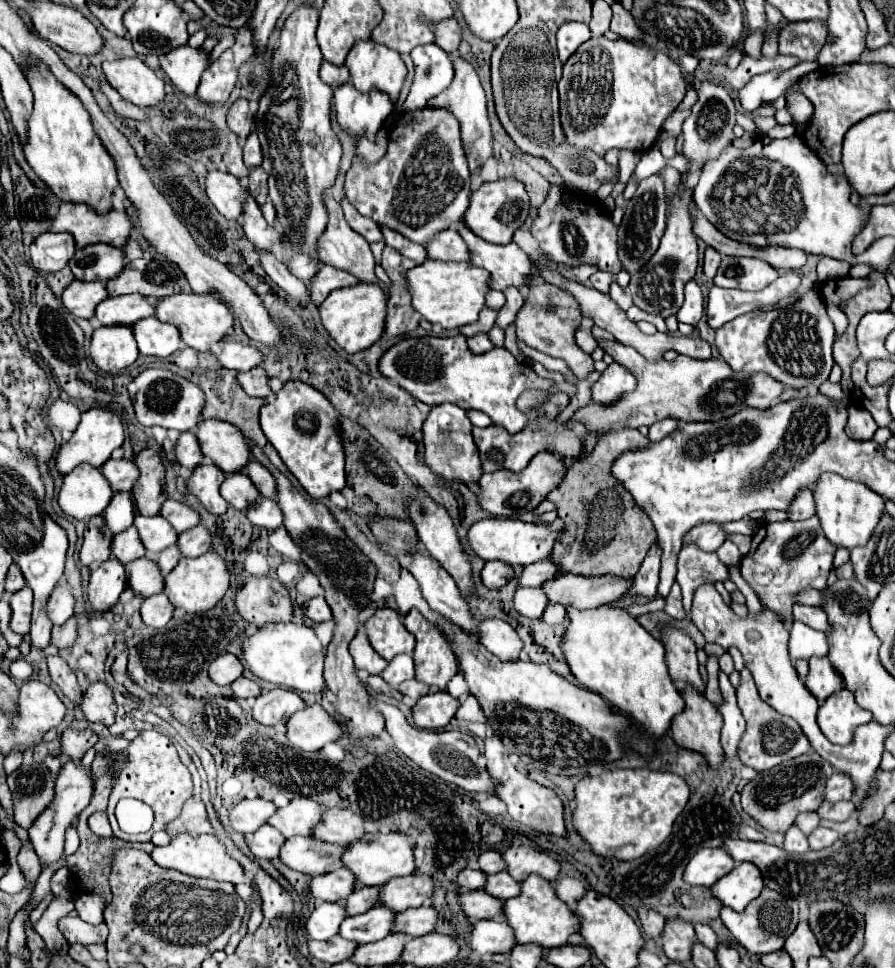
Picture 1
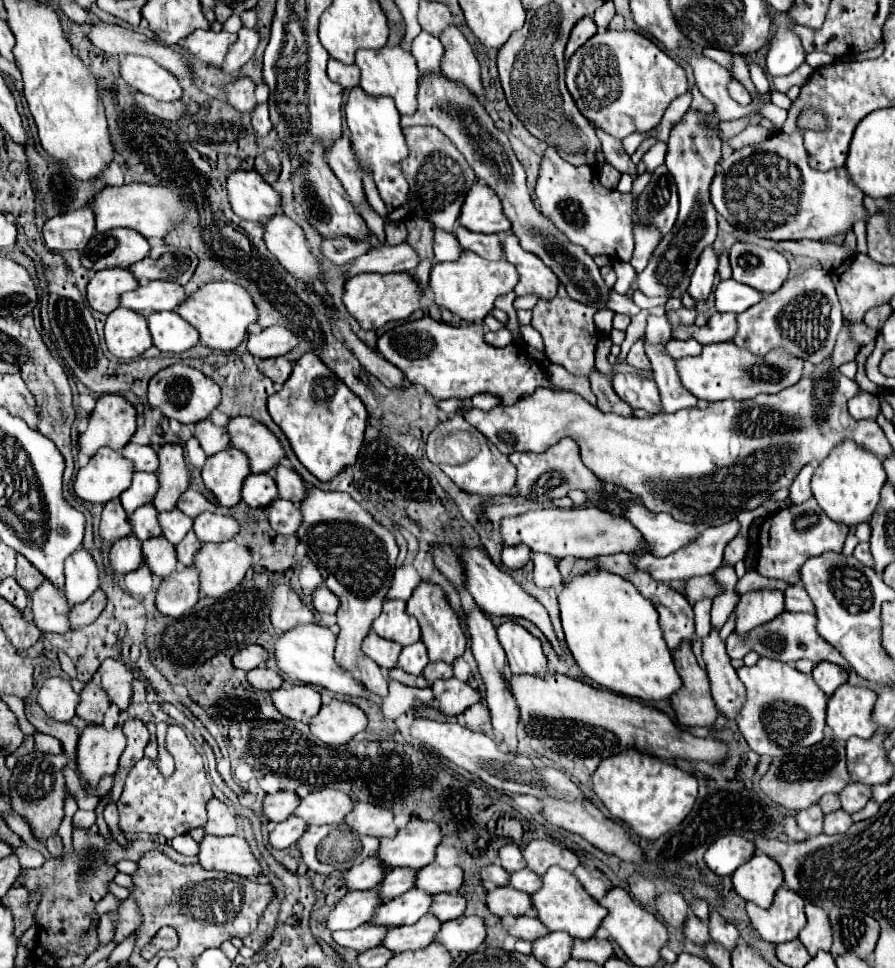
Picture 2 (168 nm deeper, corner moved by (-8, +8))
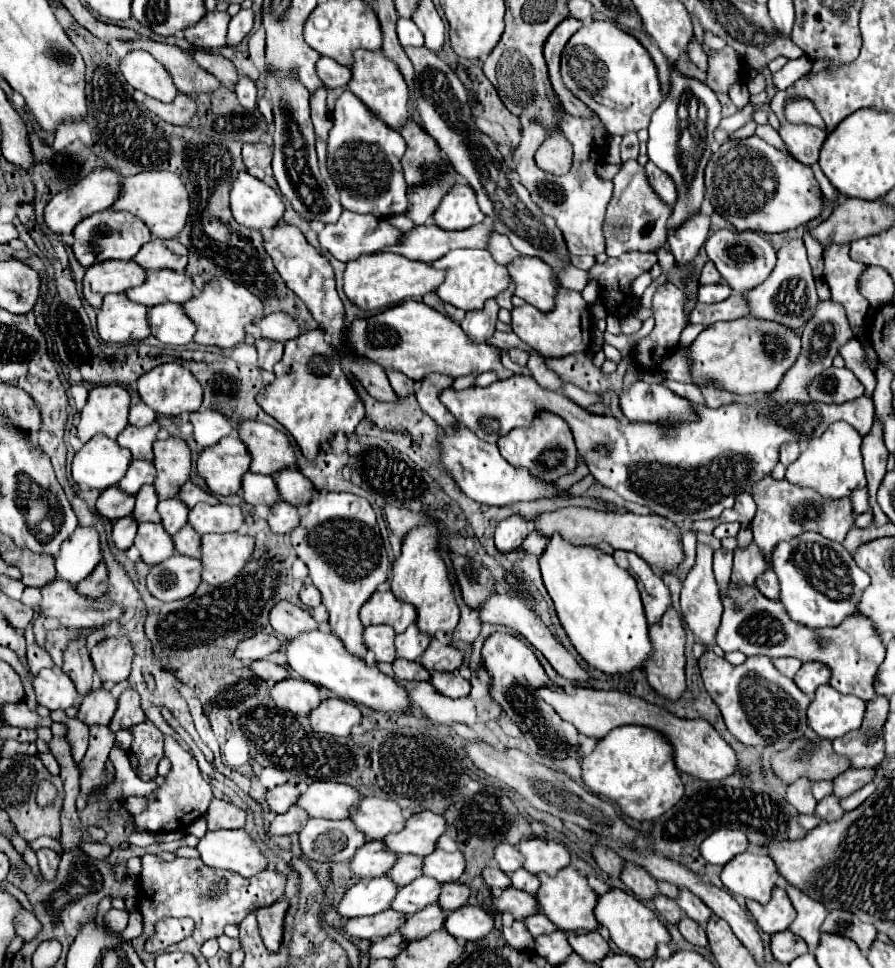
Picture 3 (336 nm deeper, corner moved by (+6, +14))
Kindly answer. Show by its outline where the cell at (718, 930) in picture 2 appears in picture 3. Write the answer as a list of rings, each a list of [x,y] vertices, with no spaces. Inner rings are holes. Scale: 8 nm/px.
[[[678,888],[676,902],[686,912],[686,916],[690,916],[692,920],[696,920],[700,926],[706,926],[708,918],[712,916],[710,908],[698,896],[694,896],[688,888]]]

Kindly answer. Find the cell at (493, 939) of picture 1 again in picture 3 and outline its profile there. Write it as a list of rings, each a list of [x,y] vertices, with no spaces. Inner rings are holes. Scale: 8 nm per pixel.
[[[542,912],[526,918],[524,922],[526,922],[528,930],[532,932],[532,936],[542,936],[542,934],[550,934],[550,932],[560,930],[560,928],[556,928],[556,924],[552,924],[546,916],[542,916]]]

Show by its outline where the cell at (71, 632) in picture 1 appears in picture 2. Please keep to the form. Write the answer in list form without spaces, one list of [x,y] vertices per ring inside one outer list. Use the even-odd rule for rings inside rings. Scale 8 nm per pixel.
[[[96,590],[84,604],[78,604],[70,610],[70,616],[68,616],[70,626],[78,628],[78,626],[92,624],[100,616],[104,606],[106,606],[106,594],[102,590]]]

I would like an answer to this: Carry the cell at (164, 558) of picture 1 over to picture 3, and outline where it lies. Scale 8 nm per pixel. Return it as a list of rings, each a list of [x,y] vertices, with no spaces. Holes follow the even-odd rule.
[[[188,524],[174,536],[174,544],[176,544],[176,552],[186,554],[190,558],[200,558],[200,534],[194,532],[194,528],[190,528]]]

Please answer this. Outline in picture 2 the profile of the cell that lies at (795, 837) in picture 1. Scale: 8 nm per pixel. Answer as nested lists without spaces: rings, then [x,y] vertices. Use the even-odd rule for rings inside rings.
[[[818,804],[806,808],[806,810],[800,810],[796,814],[796,824],[800,830],[804,830],[808,836],[818,836],[822,832],[822,820],[824,820],[824,814],[820,810]]]

